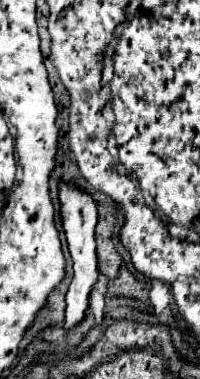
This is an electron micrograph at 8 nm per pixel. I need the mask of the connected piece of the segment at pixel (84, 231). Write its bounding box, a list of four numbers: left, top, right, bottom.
[59,182,99,330]

